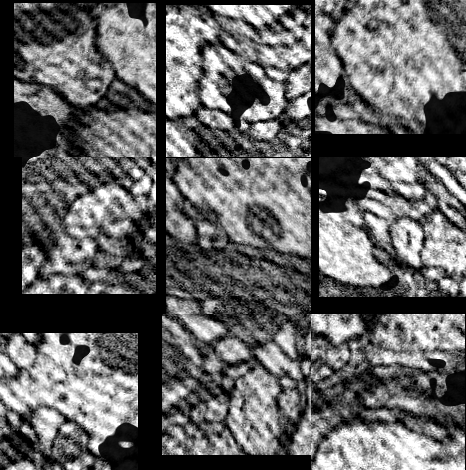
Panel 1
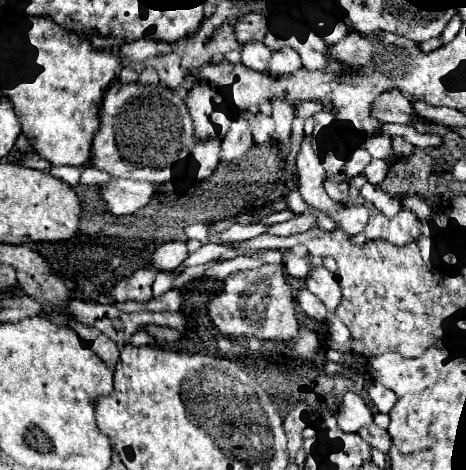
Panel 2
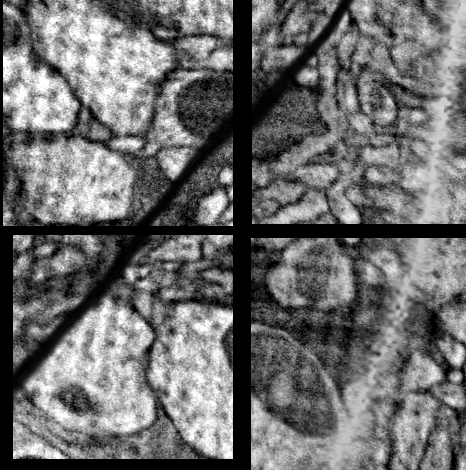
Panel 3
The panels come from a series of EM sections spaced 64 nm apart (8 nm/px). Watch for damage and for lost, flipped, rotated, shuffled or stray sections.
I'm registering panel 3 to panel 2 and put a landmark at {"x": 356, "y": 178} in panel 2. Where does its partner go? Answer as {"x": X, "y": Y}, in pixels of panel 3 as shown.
{"x": 408, "y": 137}

